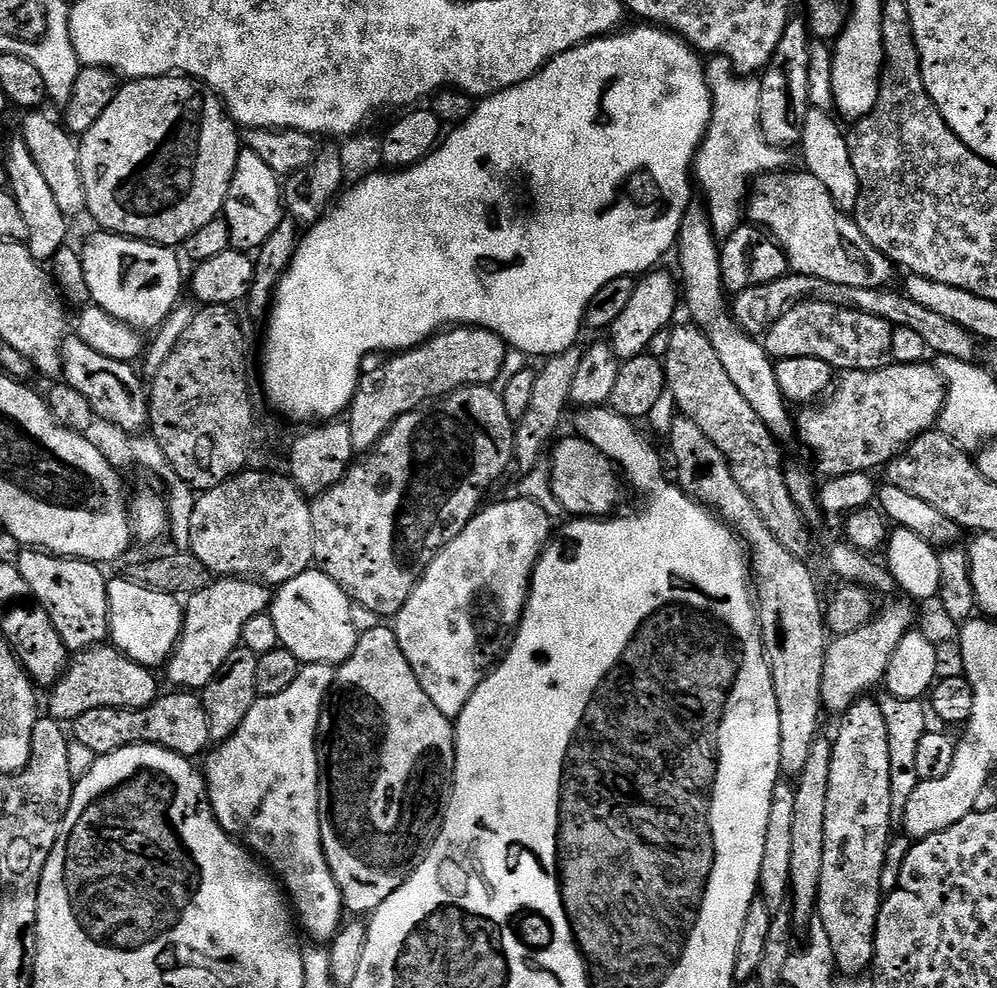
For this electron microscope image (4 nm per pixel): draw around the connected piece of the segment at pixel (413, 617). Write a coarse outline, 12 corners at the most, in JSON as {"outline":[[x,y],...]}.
{"outline":[[481,507],[394,617],[459,716],[524,615],[553,521]]}

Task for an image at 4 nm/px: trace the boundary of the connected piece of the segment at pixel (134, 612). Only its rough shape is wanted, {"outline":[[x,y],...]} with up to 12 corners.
{"outline":[[108,580],[108,631],[149,670],[172,655],[181,601]]}

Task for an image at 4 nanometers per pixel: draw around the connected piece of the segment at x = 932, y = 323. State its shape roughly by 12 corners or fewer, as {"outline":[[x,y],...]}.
{"outline":[[787,274],[734,296],[741,332],[767,333],[809,298],[909,328],[936,355],[968,360],[975,336],[903,293]]}

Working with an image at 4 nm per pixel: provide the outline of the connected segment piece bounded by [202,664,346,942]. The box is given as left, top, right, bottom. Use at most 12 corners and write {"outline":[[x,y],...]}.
{"outline":[[333,665],[259,697],[202,764],[222,830],[324,942],[346,916],[320,841]]}

